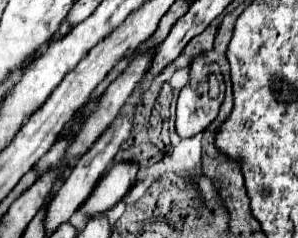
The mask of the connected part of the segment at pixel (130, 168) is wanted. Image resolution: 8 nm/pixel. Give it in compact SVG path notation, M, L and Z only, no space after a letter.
M121 161L115 163L93 187L91 195L81 203L79 213L85 217L95 217L97 213L105 213L111 207L115 207L123 197L129 193L137 179L139 165L133 161Z

